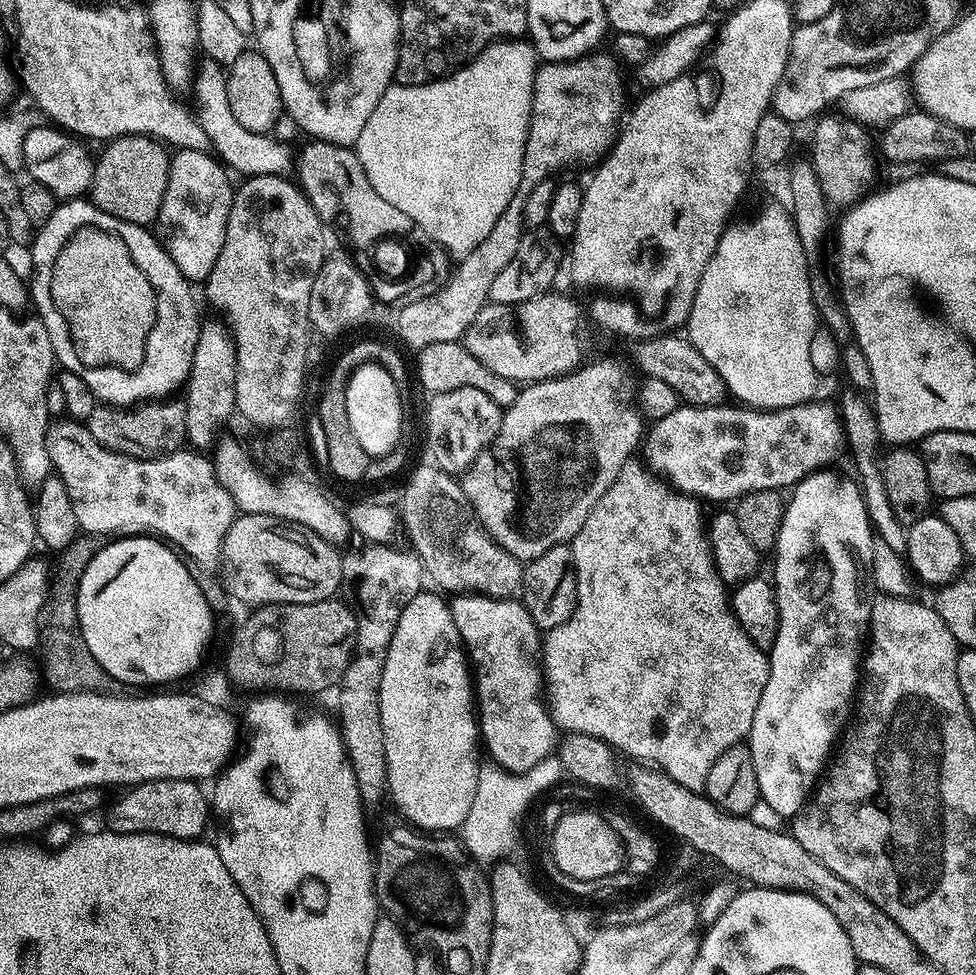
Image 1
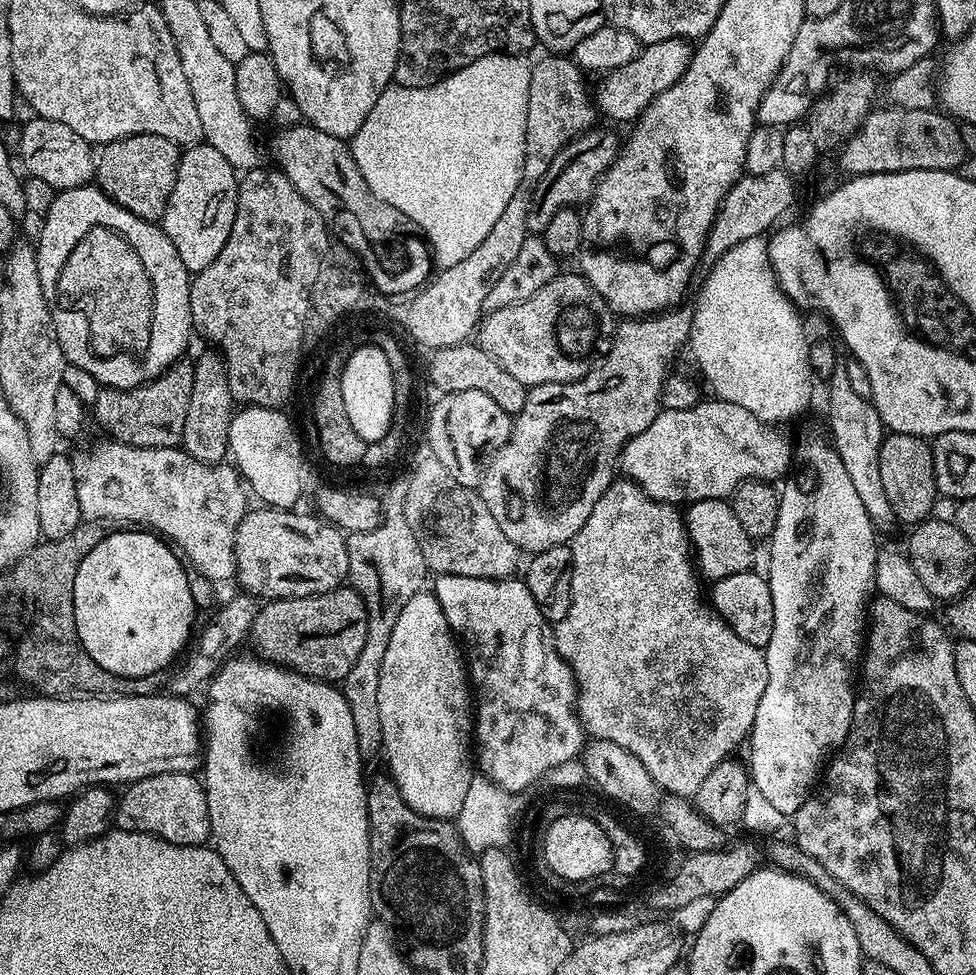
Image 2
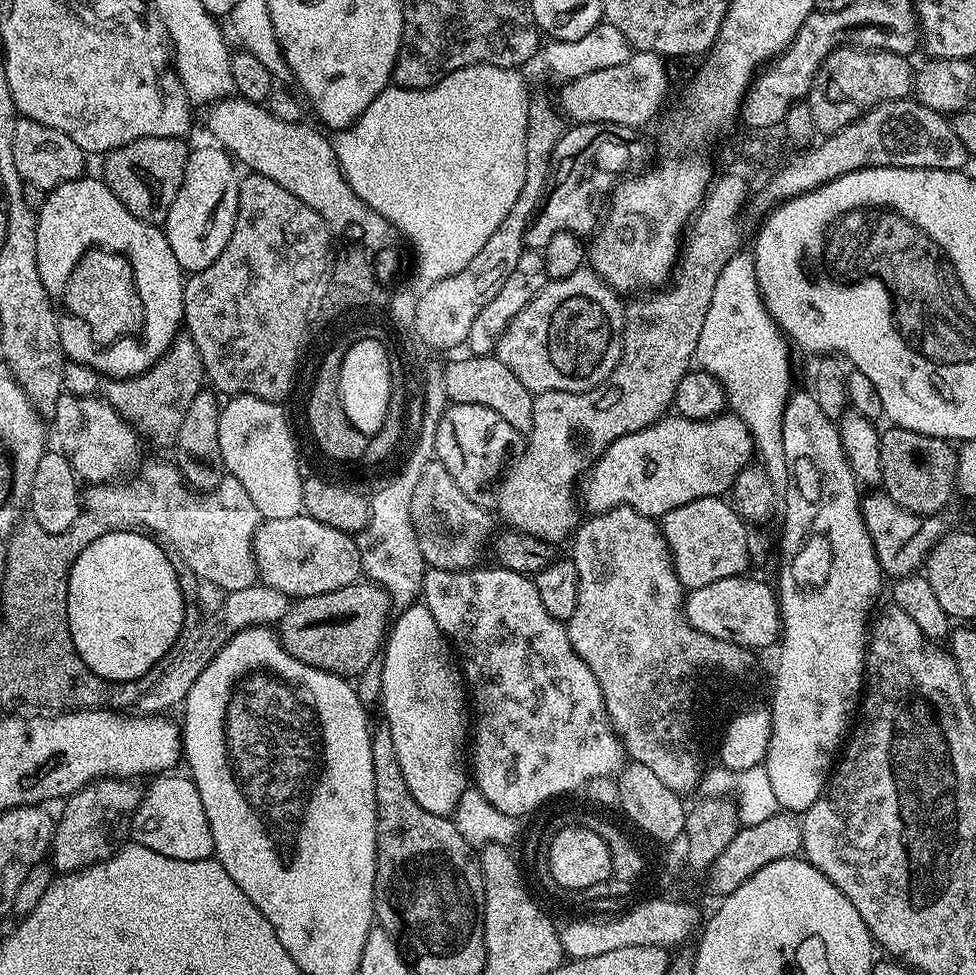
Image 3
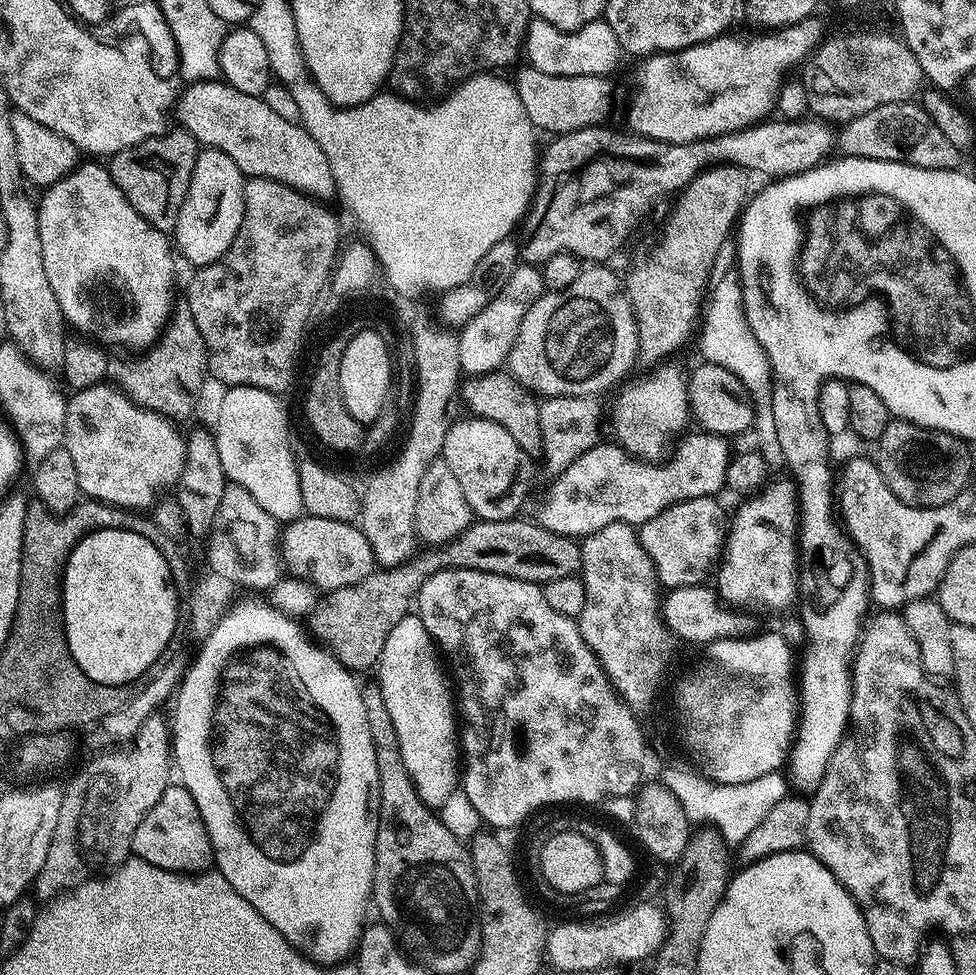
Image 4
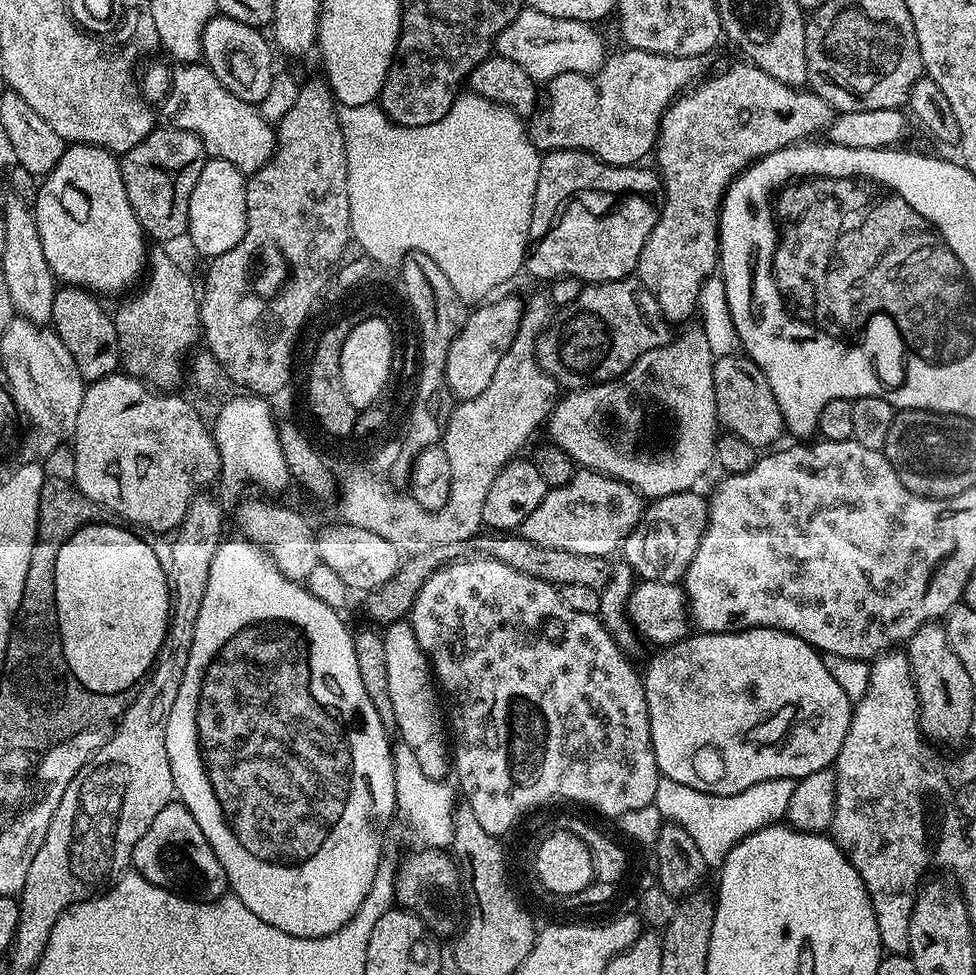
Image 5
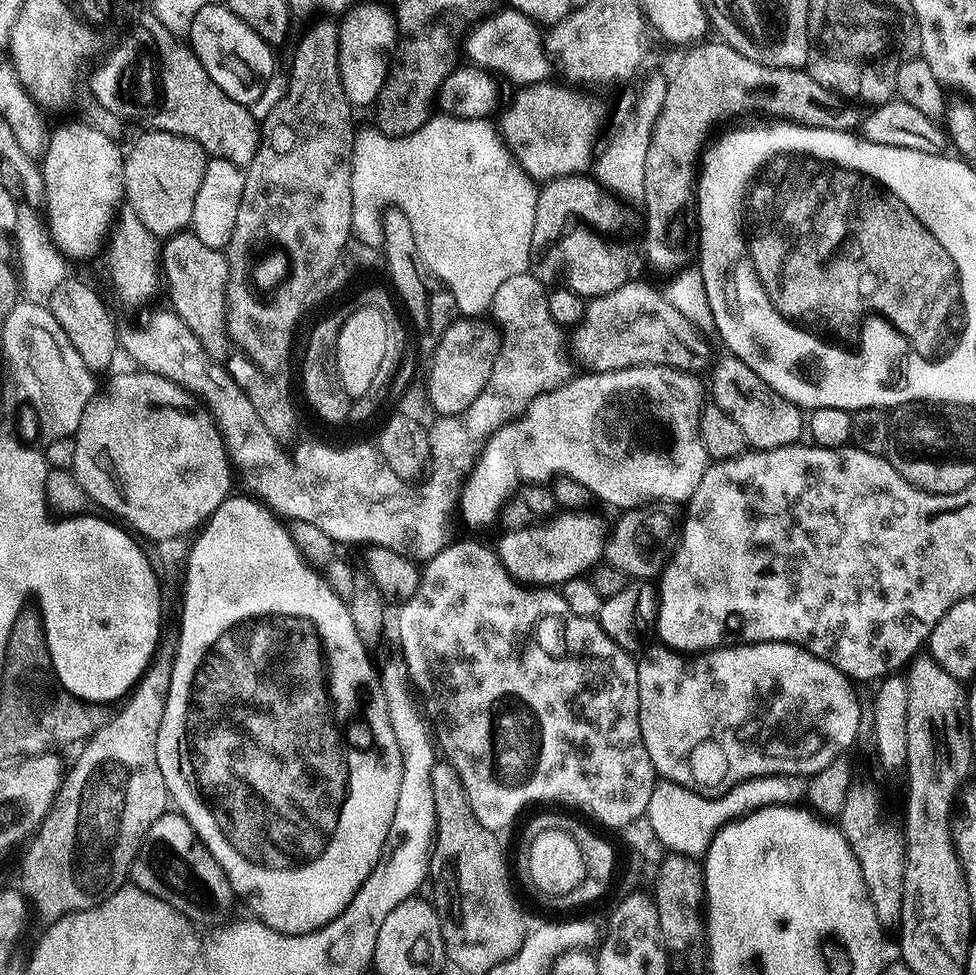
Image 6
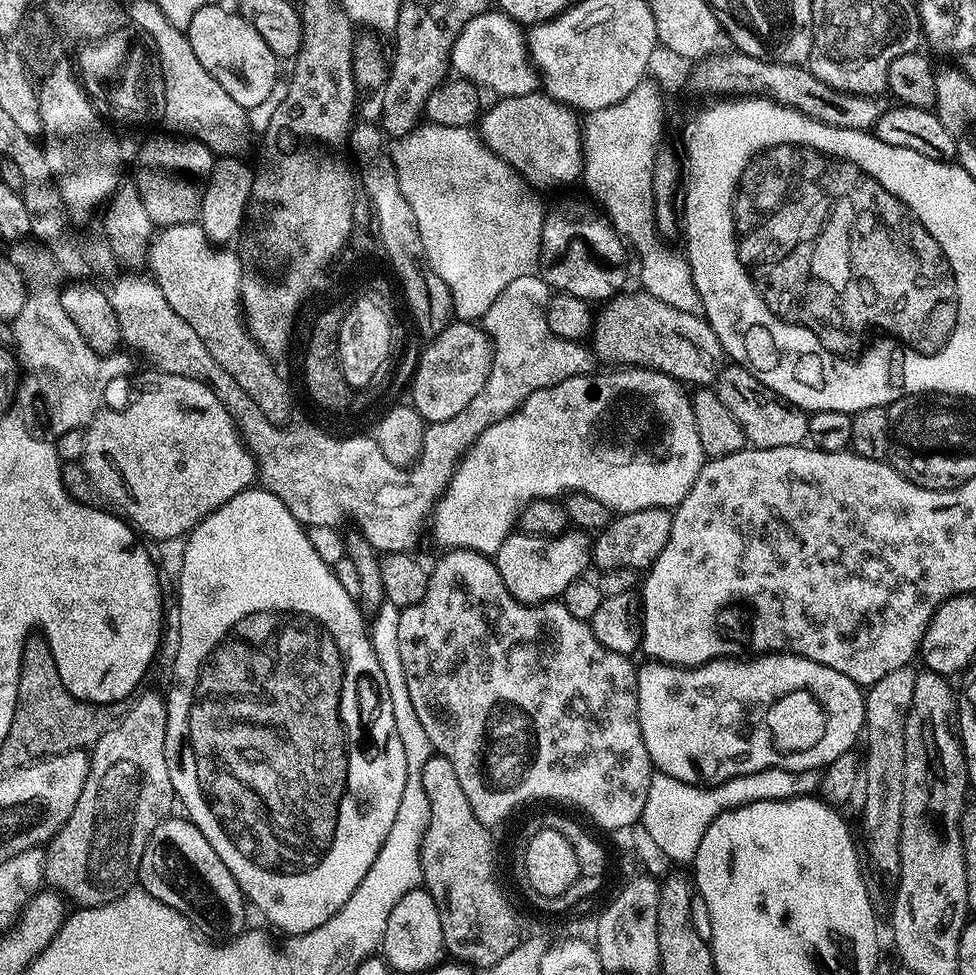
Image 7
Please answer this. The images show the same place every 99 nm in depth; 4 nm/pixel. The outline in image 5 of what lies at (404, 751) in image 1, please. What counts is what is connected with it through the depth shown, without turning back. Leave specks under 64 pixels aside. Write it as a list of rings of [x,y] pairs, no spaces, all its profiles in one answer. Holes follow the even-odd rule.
[[[397,622],[387,625],[382,632],[386,646],[386,679],[390,686],[390,706],[394,706],[395,731],[400,731],[399,739],[418,758],[422,774],[434,780],[444,780],[450,772],[450,732],[444,729],[446,716],[442,711],[442,700],[438,695],[438,685],[432,675],[432,666],[414,638],[411,623]]]

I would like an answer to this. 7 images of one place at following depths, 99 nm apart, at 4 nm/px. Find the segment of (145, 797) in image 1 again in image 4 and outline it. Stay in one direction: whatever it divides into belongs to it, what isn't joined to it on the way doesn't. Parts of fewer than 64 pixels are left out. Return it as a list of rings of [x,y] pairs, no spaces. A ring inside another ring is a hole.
[[[176,782],[169,786],[162,798],[154,802],[154,810],[150,810],[150,814],[138,822],[131,855],[167,872],[203,874],[213,867],[212,843],[202,822],[202,814],[198,814],[198,806],[183,784]]]

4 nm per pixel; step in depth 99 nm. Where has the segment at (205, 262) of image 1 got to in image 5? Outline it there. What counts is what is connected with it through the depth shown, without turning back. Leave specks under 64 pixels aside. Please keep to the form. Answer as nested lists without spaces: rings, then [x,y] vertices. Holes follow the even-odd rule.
[[[219,158],[205,159],[202,166],[202,174],[198,174],[198,183],[194,186],[194,194],[190,194],[190,214],[188,215],[188,230],[186,233],[187,239],[192,239],[192,244],[201,252],[205,258],[211,258],[213,256],[221,256],[226,254],[226,250],[234,250],[234,246],[238,246],[238,242],[242,242],[244,237],[244,231],[246,230],[246,176],[238,170],[238,166],[234,166],[230,162],[221,160]]]

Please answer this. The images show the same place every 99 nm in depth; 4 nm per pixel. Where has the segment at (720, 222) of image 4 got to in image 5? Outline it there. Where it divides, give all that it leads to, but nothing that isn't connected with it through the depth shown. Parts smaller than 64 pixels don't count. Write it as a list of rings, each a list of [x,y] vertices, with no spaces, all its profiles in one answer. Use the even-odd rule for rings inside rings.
[[[751,62],[739,63],[722,69],[709,80],[701,79],[695,86],[681,92],[660,115],[654,168],[662,181],[662,207],[658,222],[650,230],[650,238],[639,245],[640,257],[634,276],[639,280],[640,287],[652,295],[660,307],[660,313],[669,322],[688,320],[691,316],[693,319],[698,308],[700,288],[717,271],[718,213],[728,185],[752,161],[780,148],[807,141],[814,132],[821,133],[832,123],[834,110],[817,92],[778,82],[778,78],[770,78],[770,74]]]

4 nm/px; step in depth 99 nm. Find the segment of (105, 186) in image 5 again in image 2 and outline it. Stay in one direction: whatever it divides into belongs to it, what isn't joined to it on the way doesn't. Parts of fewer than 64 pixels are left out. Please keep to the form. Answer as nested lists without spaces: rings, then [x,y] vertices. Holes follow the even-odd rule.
[[[95,186],[83,188],[66,188],[57,191],[50,210],[42,217],[44,225],[40,228],[40,241],[35,241],[36,261],[38,262],[38,278],[42,278],[42,290],[52,312],[52,324],[56,328],[56,337],[64,351],[67,363],[86,370],[86,374],[94,374],[94,378],[106,388],[136,388],[161,376],[167,368],[181,359],[180,356],[188,348],[188,339],[194,332],[192,315],[190,314],[190,286],[192,285],[188,267],[178,258],[178,250],[174,250],[174,242],[164,233],[159,223],[143,220],[130,210],[113,203],[112,199]]]

